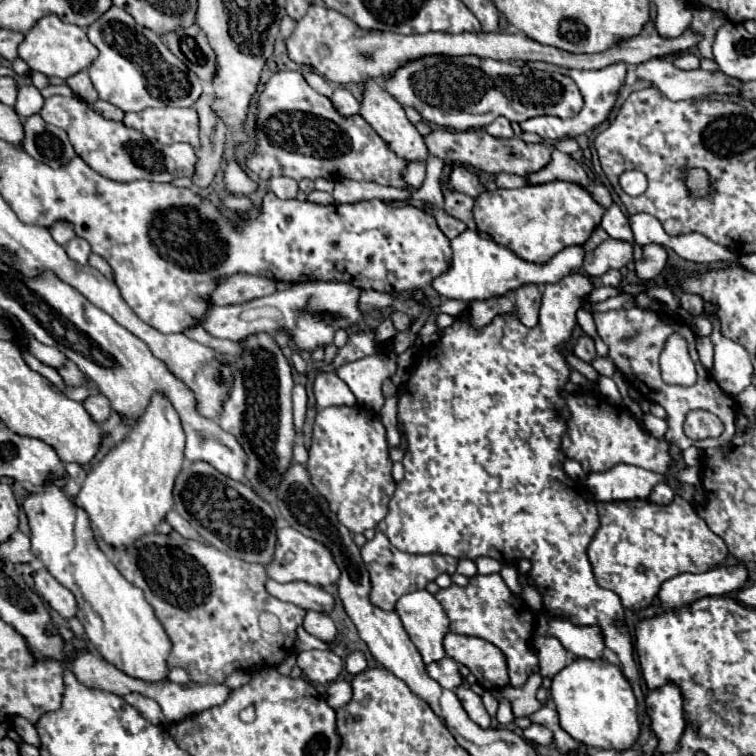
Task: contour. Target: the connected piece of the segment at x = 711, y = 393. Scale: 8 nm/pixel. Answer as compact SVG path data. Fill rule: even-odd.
M617 309L617 311L607 311L607 313L593 313L593 317L595 317L595 325L597 325L599 337L609 347L609 357L613 359L613 363L617 365L617 369L623 373L623 377L627 379L627 383L631 387L635 387L645 399L649 399L653 403L659 403L667 411L669 431L665 435L665 439L669 443L677 445L679 449L687 449L691 445L695 445L699 449L711 449L711 447L727 447L731 443L731 439L735 435L737 401L733 401L723 391L719 393L719 385L715 383L715 379L707 371L703 373L703 365L699 361L699 355L697 355L697 373L699 373L699 379L697 379L697 383L693 387L667 385L661 379L661 373L659 373L659 355L661 355L661 351L665 347L667 337L671 333L679 333L681 337L687 339L687 343L691 347L695 345L695 333L687 325L683 325L683 323L679 323L675 319L663 319L655 311L649 311L649 309ZM691 409L705 409L705 411L715 413L723 421L723 425L725 425L723 435L717 437L717 439L703 439L703 441L695 441L695 443L689 437L685 437L685 433L683 433L683 421L685 421L685 415Z

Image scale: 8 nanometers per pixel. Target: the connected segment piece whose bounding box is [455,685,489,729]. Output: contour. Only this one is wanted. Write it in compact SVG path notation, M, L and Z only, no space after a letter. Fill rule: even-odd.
M463 685L455 689L455 695L459 697L459 701L461 701L463 709L467 711L469 719L471 719L473 723L477 723L479 727L489 729L489 715L487 715L487 711L485 711L483 703L481 703L481 697L479 697L477 693L473 693L471 689L463 687Z

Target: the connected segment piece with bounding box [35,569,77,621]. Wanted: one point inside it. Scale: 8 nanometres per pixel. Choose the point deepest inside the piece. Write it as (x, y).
(61, 599)

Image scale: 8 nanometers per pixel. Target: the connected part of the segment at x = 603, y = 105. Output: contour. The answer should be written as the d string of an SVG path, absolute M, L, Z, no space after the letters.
M535 61L535 63L527 63L527 65L529 65L531 69L557 71L557 73L569 75L569 77L577 83L577 87L579 87L579 91L581 91L581 95L583 95L583 101L585 101L585 105L583 105L583 109L579 111L579 115L575 115L575 117L571 117L571 119L533 117L533 119L527 119L527 121L519 123L521 131L525 131L525 133L537 133L537 135L541 135L543 139L551 139L551 141L561 141L561 139L567 139L567 137L577 137L577 135L583 135L583 133L595 129L597 125L601 125L601 123L609 117L609 113L611 113L611 109L613 109L613 105L615 105L615 101L617 101L617 93L619 93L619 89L621 89L623 81L625 81L625 71L627 71L625 65L609 65L607 69L599 69L599 71L565 69L565 67L557 67L557 65L551 65L551 63L537 63L537 61Z

